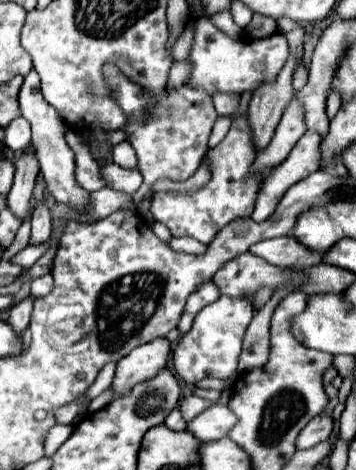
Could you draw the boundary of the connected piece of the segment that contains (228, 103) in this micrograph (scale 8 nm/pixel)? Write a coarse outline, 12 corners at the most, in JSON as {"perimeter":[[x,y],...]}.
{"perimeter":[[216,93],[212,99],[218,115],[232,115],[240,97]]}

